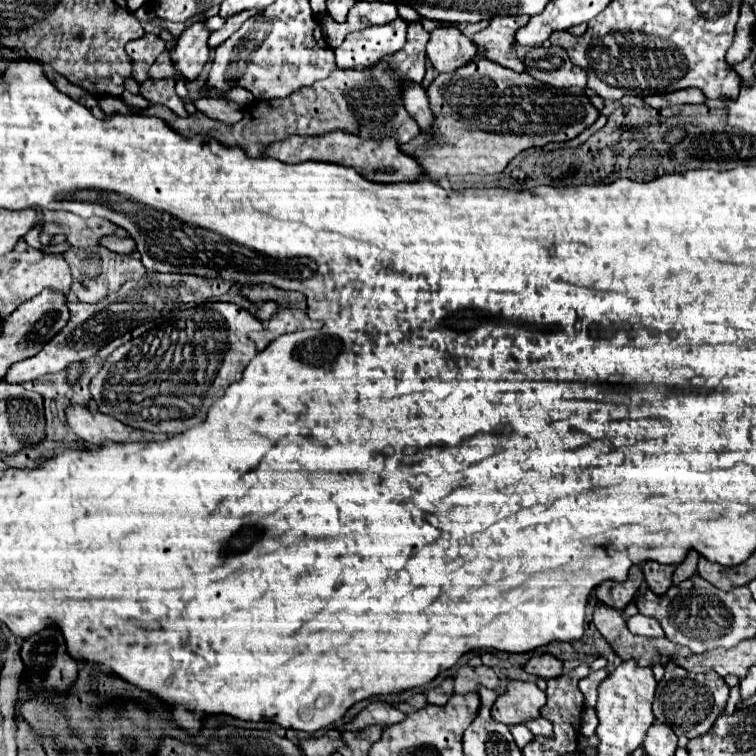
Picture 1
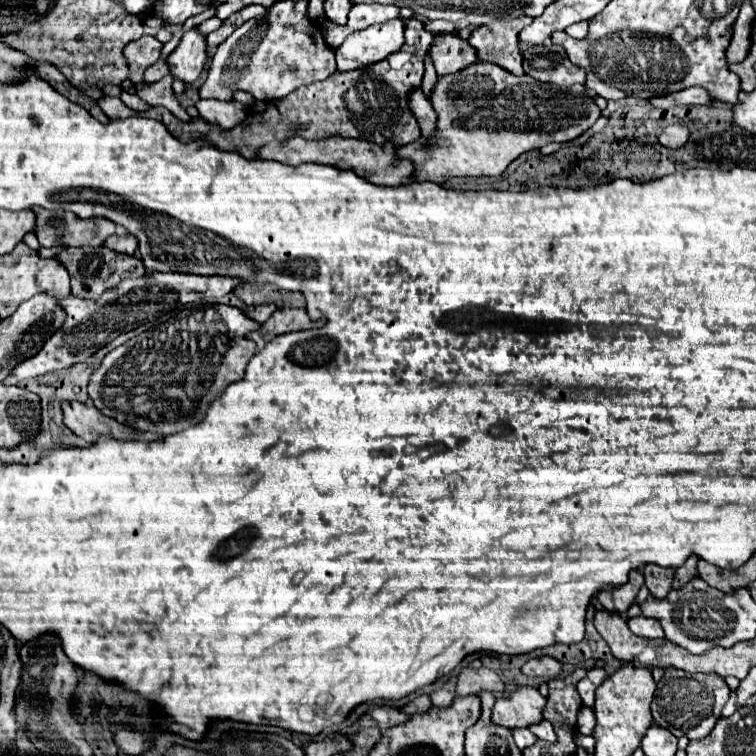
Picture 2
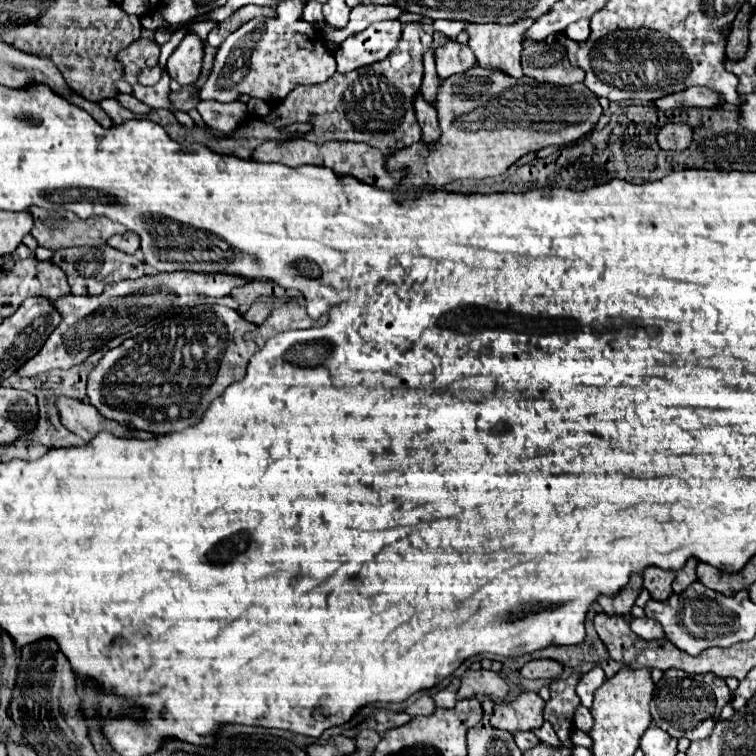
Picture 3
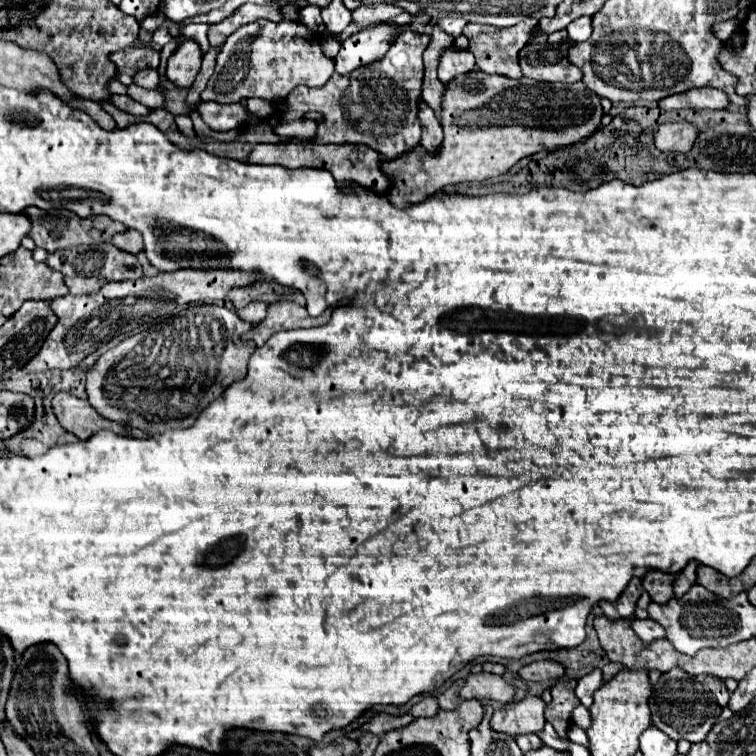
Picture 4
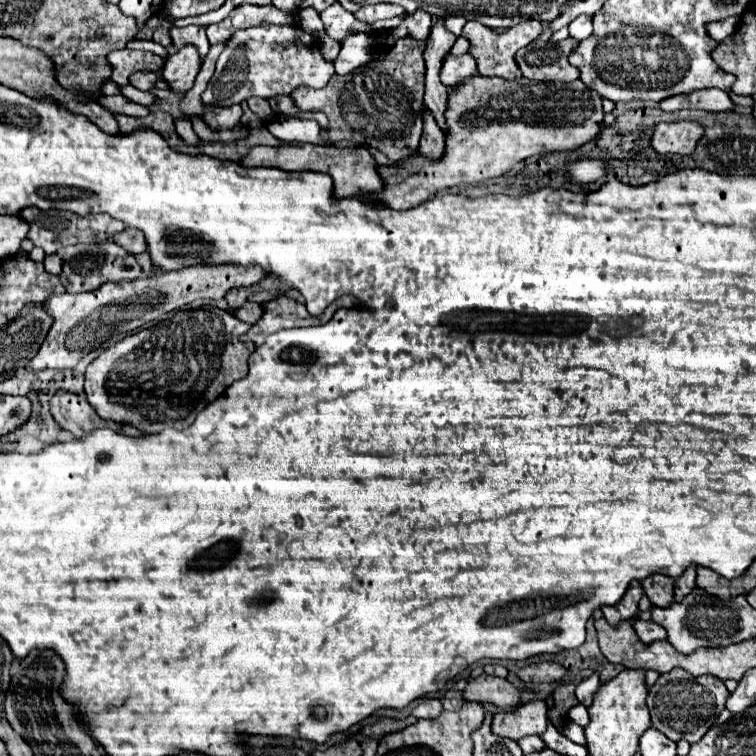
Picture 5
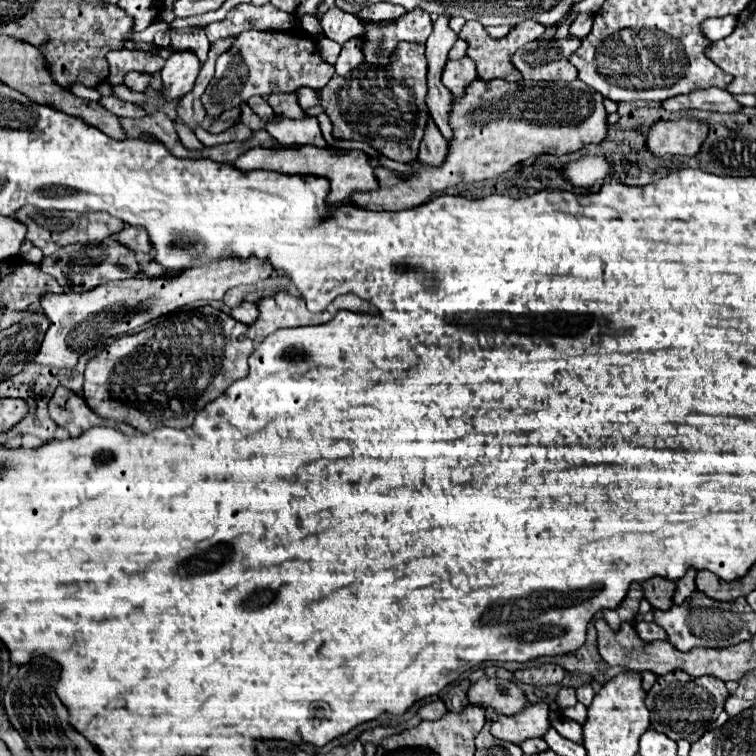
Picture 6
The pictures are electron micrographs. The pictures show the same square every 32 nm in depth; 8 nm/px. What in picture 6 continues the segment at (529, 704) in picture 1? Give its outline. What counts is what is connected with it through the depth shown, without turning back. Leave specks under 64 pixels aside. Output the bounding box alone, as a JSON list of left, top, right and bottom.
[490,702,550,744]

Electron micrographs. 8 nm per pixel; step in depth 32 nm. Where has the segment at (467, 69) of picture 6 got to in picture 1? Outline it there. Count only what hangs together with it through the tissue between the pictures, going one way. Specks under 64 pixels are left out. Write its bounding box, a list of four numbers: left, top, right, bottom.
[426,26,476,72]

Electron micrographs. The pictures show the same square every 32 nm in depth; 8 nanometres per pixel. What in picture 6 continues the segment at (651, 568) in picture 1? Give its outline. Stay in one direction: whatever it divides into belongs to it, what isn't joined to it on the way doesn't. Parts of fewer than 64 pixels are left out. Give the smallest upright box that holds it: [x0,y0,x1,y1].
[642,576,676,610]

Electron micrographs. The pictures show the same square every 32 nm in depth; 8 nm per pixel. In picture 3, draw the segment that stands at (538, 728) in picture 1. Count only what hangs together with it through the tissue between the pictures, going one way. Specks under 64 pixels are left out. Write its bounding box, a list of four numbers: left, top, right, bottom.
[534,722,560,746]

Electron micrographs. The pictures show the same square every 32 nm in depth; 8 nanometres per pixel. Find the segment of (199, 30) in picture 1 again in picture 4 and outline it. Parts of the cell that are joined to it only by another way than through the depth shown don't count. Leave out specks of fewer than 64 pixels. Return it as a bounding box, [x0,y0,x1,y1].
[166,38,202,88]

